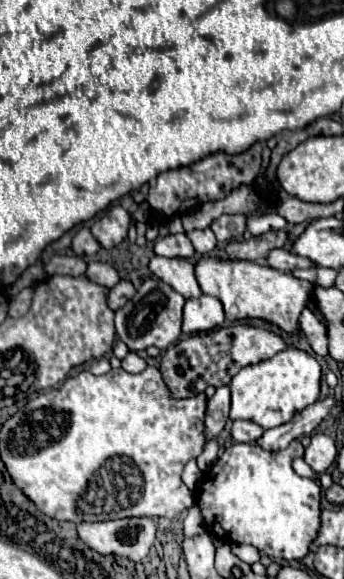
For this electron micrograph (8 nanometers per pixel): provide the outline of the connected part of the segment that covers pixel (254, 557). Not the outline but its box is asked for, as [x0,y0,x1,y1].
[232,545,260,563]

